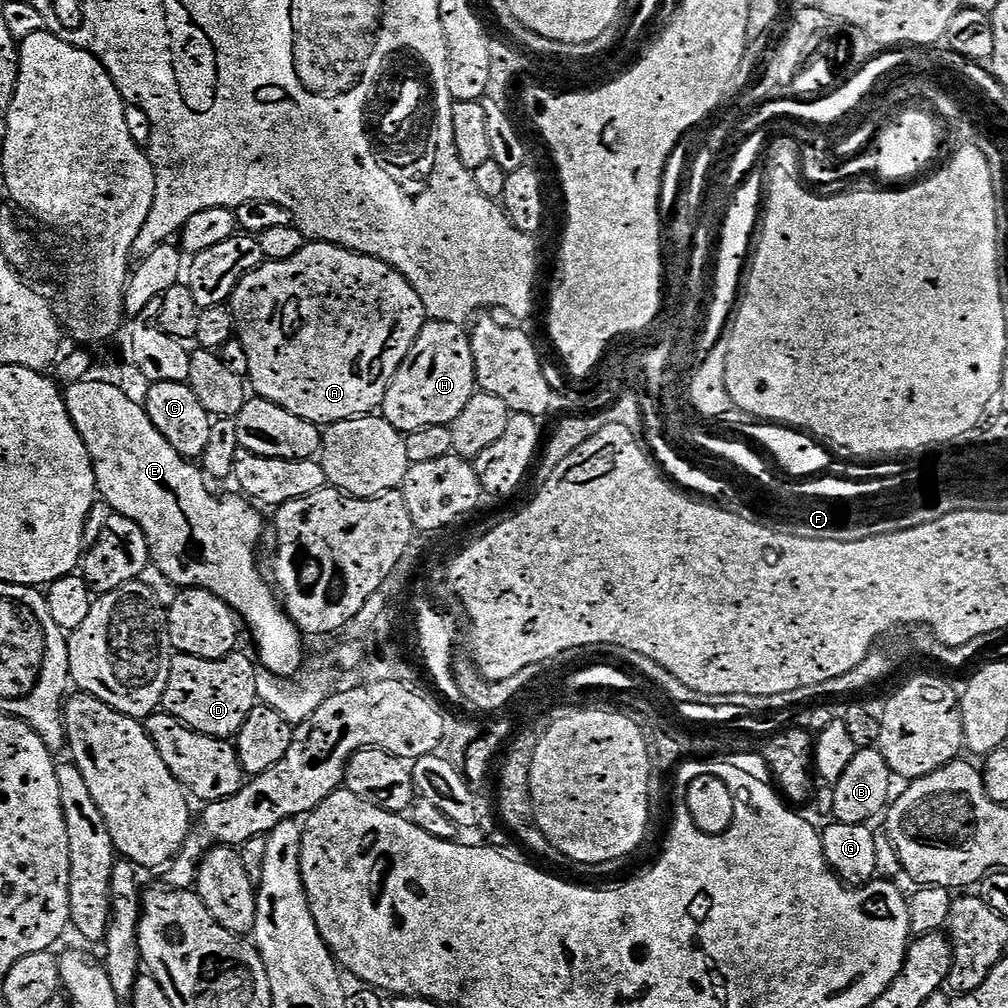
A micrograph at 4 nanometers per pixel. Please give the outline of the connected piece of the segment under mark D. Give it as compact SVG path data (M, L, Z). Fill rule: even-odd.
M233 654L221 660L207 660L173 655L170 662L170 682L166 682L163 711L171 714L186 727L213 736L215 740L235 737L242 722L246 722L250 710L258 707L258 668L253 657L249 656Z

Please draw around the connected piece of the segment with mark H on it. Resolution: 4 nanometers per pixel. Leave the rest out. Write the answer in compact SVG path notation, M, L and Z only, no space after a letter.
M429 319L418 334L414 346L408 357L402 362L398 374L392 379L391 386L384 396L382 415L398 431L405 434L414 430L426 430L426 426L451 425L466 410L470 398L476 395L476 363L472 353L472 338L467 331L458 324Z

